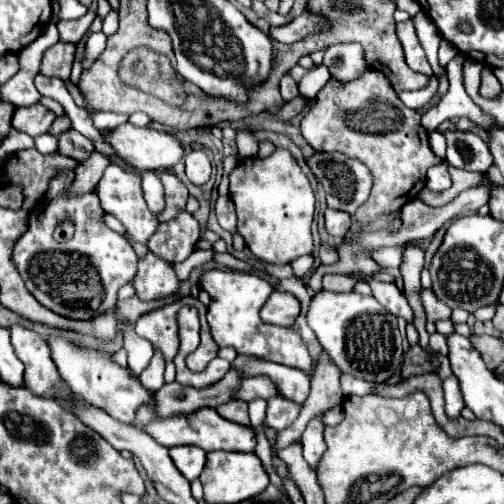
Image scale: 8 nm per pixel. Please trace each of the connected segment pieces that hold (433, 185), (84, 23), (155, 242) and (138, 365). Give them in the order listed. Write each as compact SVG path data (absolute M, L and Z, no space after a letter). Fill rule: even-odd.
M446 162L428 170L426 188L432 190L432 192L442 192L442 190L450 188L450 176L448 176L448 170L446 170Z
M86 12L82 18L78 20L62 20L58 24L58 30L60 30L60 40L62 42L80 42L82 36L86 34L86 30L90 28L90 24L94 22L96 18L96 12Z
M184 210L176 218L162 222L146 246L152 250L152 254L174 264L186 260L194 252L198 236L198 222Z
M128 320L122 322L122 336L124 336L124 350L128 352L128 366L136 374L140 374L148 366L148 362L150 362L150 358L154 354L152 344L148 340L140 338L134 332L134 324L128 322Z

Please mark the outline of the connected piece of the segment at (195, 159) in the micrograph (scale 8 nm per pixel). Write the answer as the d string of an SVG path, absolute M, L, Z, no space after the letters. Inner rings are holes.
M204 152L186 154L186 176L192 184L206 184L210 178L210 160Z

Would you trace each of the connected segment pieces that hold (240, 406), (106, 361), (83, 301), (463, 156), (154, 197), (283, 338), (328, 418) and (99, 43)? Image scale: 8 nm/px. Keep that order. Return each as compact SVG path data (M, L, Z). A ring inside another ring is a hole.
M232 400L228 404L222 404L218 408L218 414L222 418L228 418L230 422L236 422L236 424L246 424L246 426L250 424L250 420L248 420L248 402L244 402L244 400Z
M52 338L50 348L52 348L52 360L54 360L60 376L70 384L72 392L76 396L84 398L88 404L108 412L112 418L130 424L134 420L136 408L150 400L150 392L144 390L142 384L138 380L134 380L126 368L114 364L110 360L110 354L74 346L66 338Z
M72 170L58 172L50 180L44 200L30 212L28 230L14 246L12 262L16 270L20 270L28 292L42 306L68 318L88 320L116 306L118 290L136 274L138 258L126 238L104 224L104 210L100 208L100 200L94 192L76 196L76 200L64 200L64 196L60 196L60 192L64 192L64 184L70 182ZM64 216L70 216L82 230L74 232L72 240L60 244L52 238L52 230L54 222L60 222Z
M442 130L448 150L446 150L446 160L448 164L454 164L456 168L462 170L472 170L472 172L488 172L492 166L492 154L488 150L488 144L464 130Z
M142 172L142 188L144 188L144 198L148 202L148 208L158 214L164 208L164 190L162 190L162 182L154 172Z
M212 268L202 272L200 288L204 288L212 298L208 306L208 324L212 330L212 338L218 346L234 346L238 354L252 354L258 358L266 358L270 362L302 368L308 374L312 372L312 358L300 334L296 334L294 330L286 330L282 326L266 324L258 316L262 304L272 294L272 284L266 278L252 272Z
M336 406L336 408L332 408L332 410L328 410L328 412L324 414L326 426L338 426L342 420L344 420L344 410L342 410L342 406Z
M96 32L88 38L86 42L86 58L82 60L82 70L88 70L90 64L98 58L98 54L104 50L106 46L106 34L104 32Z

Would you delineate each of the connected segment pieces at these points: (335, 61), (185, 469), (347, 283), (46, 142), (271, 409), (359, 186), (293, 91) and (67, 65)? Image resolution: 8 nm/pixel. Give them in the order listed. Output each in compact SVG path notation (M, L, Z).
M354 42L334 44L334 46L326 48L324 64L328 66L330 74L334 78L338 78L340 82L354 80L364 70L368 70L368 66L364 62L364 50L360 44L354 44Z
M174 446L170 448L170 458L186 480L194 480L204 468L206 452L198 446Z
M326 274L322 286L324 290L332 290L332 292L354 292L356 280L344 274Z
M42 134L38 136L34 142L36 142L36 148L42 152L42 154L50 154L50 152L56 152L56 136L52 134Z
M284 396L270 398L264 424L274 430L284 430L296 420L296 416L300 414L300 408L302 408L302 404L290 400L290 398L284 398Z
M314 150L312 156L308 156L306 164L312 170L312 174L318 178L318 182L322 182L324 186L328 208L354 214L368 200L370 188L372 188L372 174L368 172L366 164L360 164L360 160L352 160L350 156L342 156L340 152L324 154L324 152Z
M288 72L280 81L280 92L285 102L288 102L299 95L298 84L292 79Z
M56 42L54 46L50 46L44 56L42 56L42 64L40 64L40 72L44 76L56 76L66 80L70 76L72 70L72 60L74 60L74 44L60 44Z

